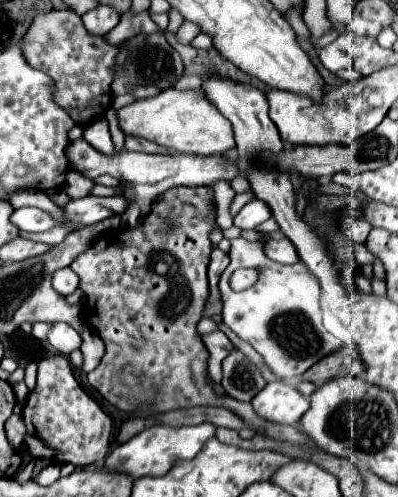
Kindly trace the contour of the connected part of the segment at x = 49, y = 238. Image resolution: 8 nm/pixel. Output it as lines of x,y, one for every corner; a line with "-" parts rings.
53,227
53,231
45,231
45,233
21,233
19,237
23,239
29,239
29,241
41,241
41,243
47,243
47,245
57,245
65,235
69,233
69,229
65,227

